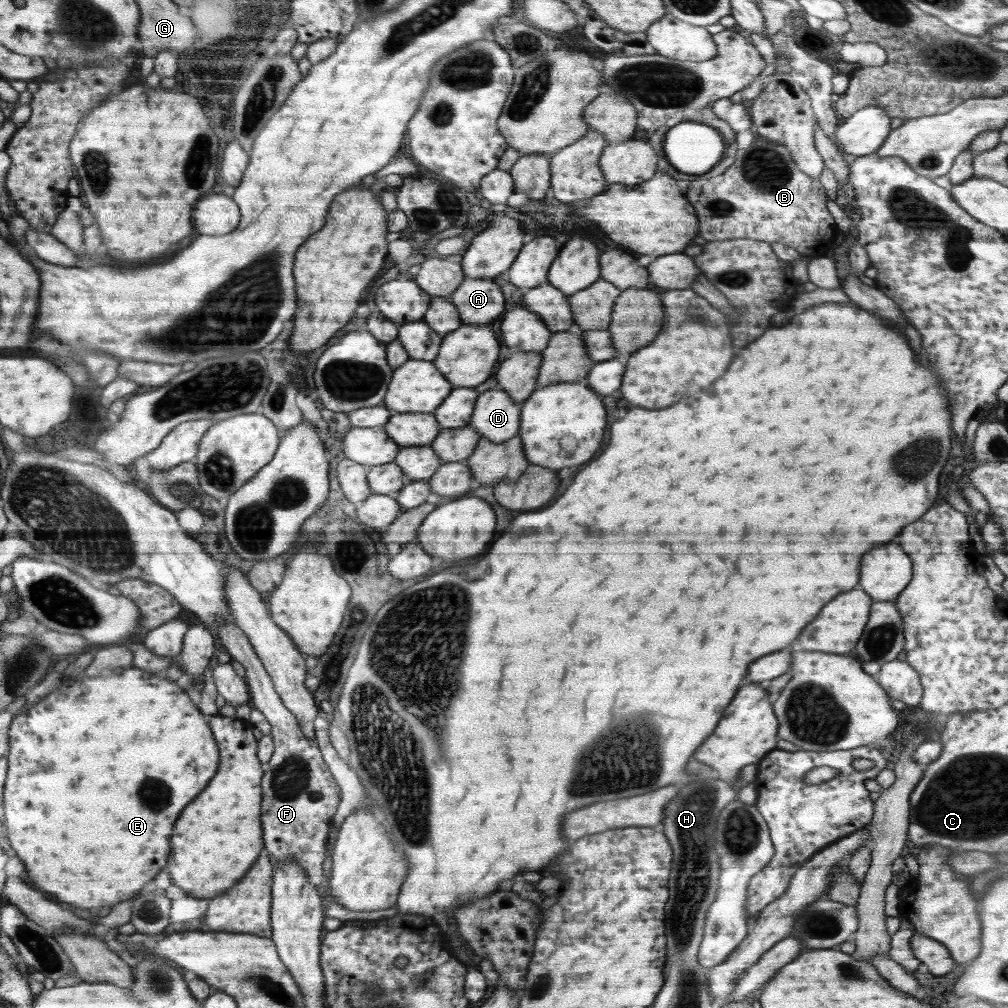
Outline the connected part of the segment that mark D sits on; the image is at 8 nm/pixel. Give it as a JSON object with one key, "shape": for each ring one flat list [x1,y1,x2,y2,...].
{"shape":[[489,389,478,395,469,426,482,437,492,442,504,442,519,434,522,403,514,402,506,390]]}

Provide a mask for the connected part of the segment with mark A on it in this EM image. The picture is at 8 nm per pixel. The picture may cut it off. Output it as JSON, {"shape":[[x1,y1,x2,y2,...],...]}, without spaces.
{"shape":[[464,277,449,299,458,309,461,324,486,326,504,312,500,287,488,278]]}

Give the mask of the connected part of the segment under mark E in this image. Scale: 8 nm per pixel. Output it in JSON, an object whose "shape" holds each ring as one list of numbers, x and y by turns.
{"shape":[[136,667,126,668,122,672,118,670,118,674,86,678,80,682,76,680,68,688,64,688,56,696,56,700,54,700,54,692,50,692,42,702,38,702,36,706,34,704,36,703,30,703,23,711,18,712,8,729,10,740,6,757,9,764,2,810,6,816,2,818,6,818,10,844,16,850,18,858,24,862,28,874,32,874,34,884,54,894,62,902,80,904,82,908,90,908,90,906,98,908,98,906,114,906,118,902,130,900,146,882,150,882,166,866,166,860,170,856,168,836,172,834,176,818,180,816,182,808,190,804,196,798,196,794,208,786,208,782,218,770,219,747,212,738,210,726,206,724,198,708,190,702,182,682,170,681,167,678,160,679,154,672,146,672]]}

